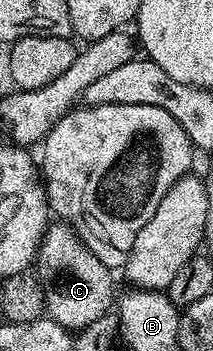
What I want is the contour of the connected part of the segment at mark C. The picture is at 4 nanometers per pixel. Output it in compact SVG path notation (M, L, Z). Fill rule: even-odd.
M65 222L51 223L42 235L42 241L38 243L36 276L41 281L43 294L46 296L45 311L50 319L62 327L71 330L86 328L115 307L116 291L114 292L114 280L110 277L113 276L111 269L106 268L104 262L100 262L96 254L92 254L92 250L88 250L81 236L77 236L73 228Z

